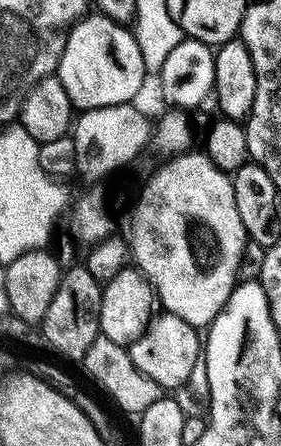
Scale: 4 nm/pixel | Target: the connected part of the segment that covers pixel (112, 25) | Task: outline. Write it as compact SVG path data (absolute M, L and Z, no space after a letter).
M84 16L83 20L78 21L67 34L67 42L57 70L59 81L65 87L72 106L79 111L134 102L139 88L143 85L143 76L145 76L142 53L135 41L135 34L126 24L119 24L107 16L91 16Z

